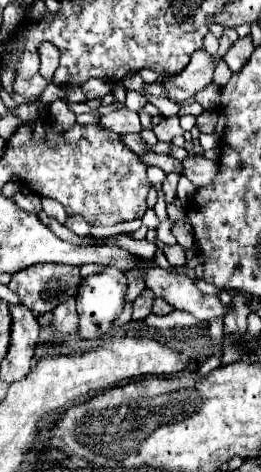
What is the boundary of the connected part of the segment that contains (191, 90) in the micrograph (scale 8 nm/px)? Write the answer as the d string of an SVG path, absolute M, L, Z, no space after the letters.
M198 50L192 54L186 70L182 74L174 74L174 78L158 78L158 82L164 86L166 96L176 102L188 102L198 90L202 90L206 84L212 82L214 74L214 60L204 50Z

